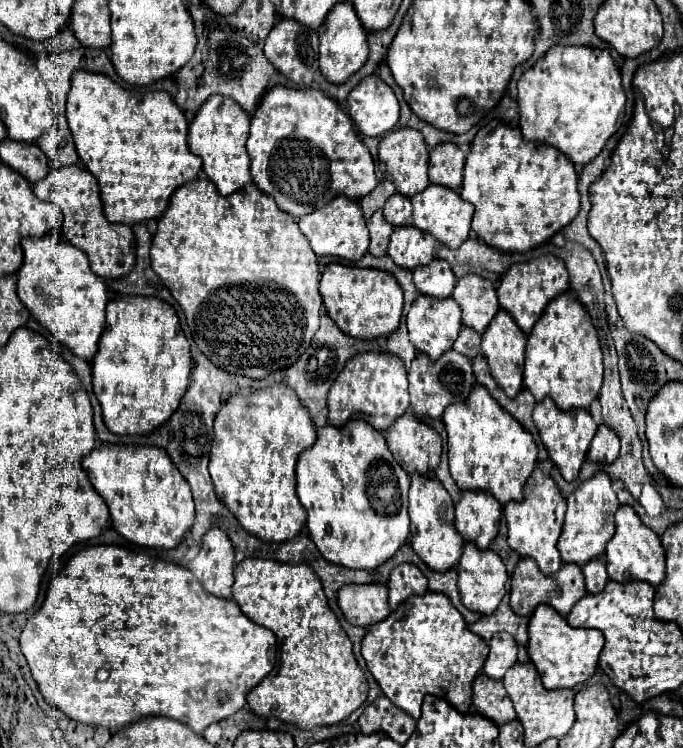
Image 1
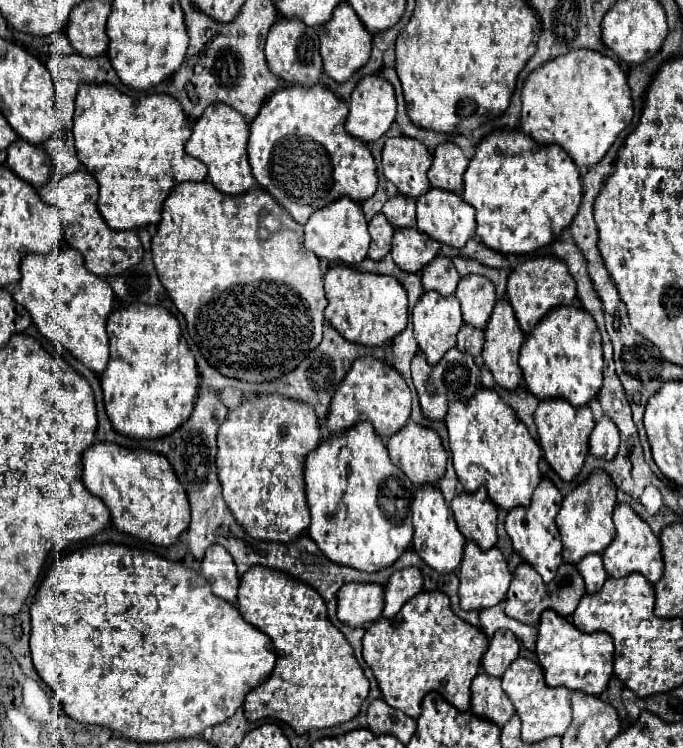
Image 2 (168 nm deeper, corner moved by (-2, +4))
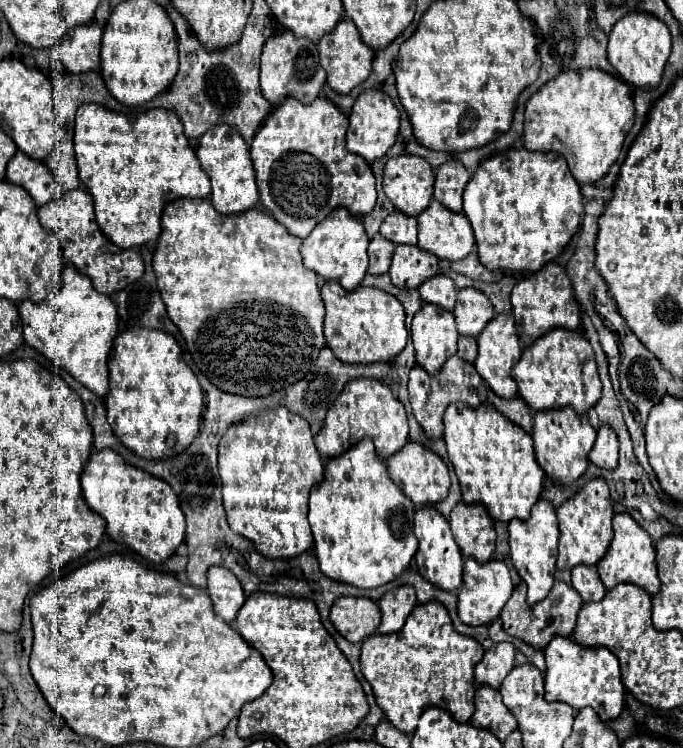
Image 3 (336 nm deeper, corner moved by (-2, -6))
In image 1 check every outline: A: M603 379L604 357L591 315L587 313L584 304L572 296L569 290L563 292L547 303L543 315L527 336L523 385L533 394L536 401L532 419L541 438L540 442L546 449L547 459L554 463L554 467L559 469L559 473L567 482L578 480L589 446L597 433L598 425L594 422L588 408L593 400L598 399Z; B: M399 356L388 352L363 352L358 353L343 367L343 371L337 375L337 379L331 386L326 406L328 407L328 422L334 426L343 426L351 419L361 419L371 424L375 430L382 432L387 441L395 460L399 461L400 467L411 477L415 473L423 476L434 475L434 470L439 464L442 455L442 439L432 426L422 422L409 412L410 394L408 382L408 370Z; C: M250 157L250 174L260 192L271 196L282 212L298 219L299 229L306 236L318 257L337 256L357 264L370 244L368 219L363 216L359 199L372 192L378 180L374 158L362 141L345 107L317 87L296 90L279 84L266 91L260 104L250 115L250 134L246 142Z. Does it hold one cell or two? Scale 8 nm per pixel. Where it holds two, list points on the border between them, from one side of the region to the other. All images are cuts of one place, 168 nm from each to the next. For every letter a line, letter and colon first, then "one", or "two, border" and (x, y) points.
A: two, border (536, 403), (539, 400), (550, 397), (559, 407), (566, 410), (576, 407), (587, 409)
B: two, border (408, 412), (401, 414), (382, 433)
C: two, border (357, 201), (346, 195), (339, 195), (322, 207), (314, 209), (298, 219)

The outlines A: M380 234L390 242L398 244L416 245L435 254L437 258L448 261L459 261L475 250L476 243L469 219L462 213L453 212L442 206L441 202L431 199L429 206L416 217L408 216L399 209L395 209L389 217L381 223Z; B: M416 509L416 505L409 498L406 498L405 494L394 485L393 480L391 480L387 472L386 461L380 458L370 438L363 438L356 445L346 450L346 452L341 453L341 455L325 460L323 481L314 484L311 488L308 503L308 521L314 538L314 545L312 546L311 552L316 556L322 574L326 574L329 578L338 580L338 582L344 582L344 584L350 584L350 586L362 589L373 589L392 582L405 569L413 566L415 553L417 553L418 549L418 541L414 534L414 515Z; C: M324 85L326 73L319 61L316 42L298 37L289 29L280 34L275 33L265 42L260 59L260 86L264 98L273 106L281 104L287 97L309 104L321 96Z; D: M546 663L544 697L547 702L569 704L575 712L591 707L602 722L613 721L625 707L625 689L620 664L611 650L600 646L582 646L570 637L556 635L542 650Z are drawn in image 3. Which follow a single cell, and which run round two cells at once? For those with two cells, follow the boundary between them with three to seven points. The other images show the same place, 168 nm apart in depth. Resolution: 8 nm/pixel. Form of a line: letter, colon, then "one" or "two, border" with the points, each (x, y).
A: two, border (416, 217), (417, 231), (417, 244)
B: one
C: one
D: one

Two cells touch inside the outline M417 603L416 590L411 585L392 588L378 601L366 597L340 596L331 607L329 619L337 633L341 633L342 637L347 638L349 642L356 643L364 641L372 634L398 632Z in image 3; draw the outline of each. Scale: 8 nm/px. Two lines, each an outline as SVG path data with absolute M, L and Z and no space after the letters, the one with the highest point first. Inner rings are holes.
M411 585L398 586L384 594L378 600L382 615L378 633L393 634L401 630L405 619L411 614L417 603L416 590Z
M340 596L331 607L329 619L337 633L356 643L378 633L381 616L378 601L366 597Z

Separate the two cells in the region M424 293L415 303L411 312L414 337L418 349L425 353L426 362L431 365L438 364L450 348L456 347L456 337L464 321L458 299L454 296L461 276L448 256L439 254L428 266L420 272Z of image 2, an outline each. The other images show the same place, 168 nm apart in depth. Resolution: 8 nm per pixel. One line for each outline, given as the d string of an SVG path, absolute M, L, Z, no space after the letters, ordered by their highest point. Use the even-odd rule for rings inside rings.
M439 254L420 272L424 291L434 291L443 297L454 295L461 276L448 256Z
M424 291L420 296L411 312L411 320L418 349L425 353L426 362L431 365L438 364L450 348L456 347L457 333L464 324L456 296L443 297L434 291Z

